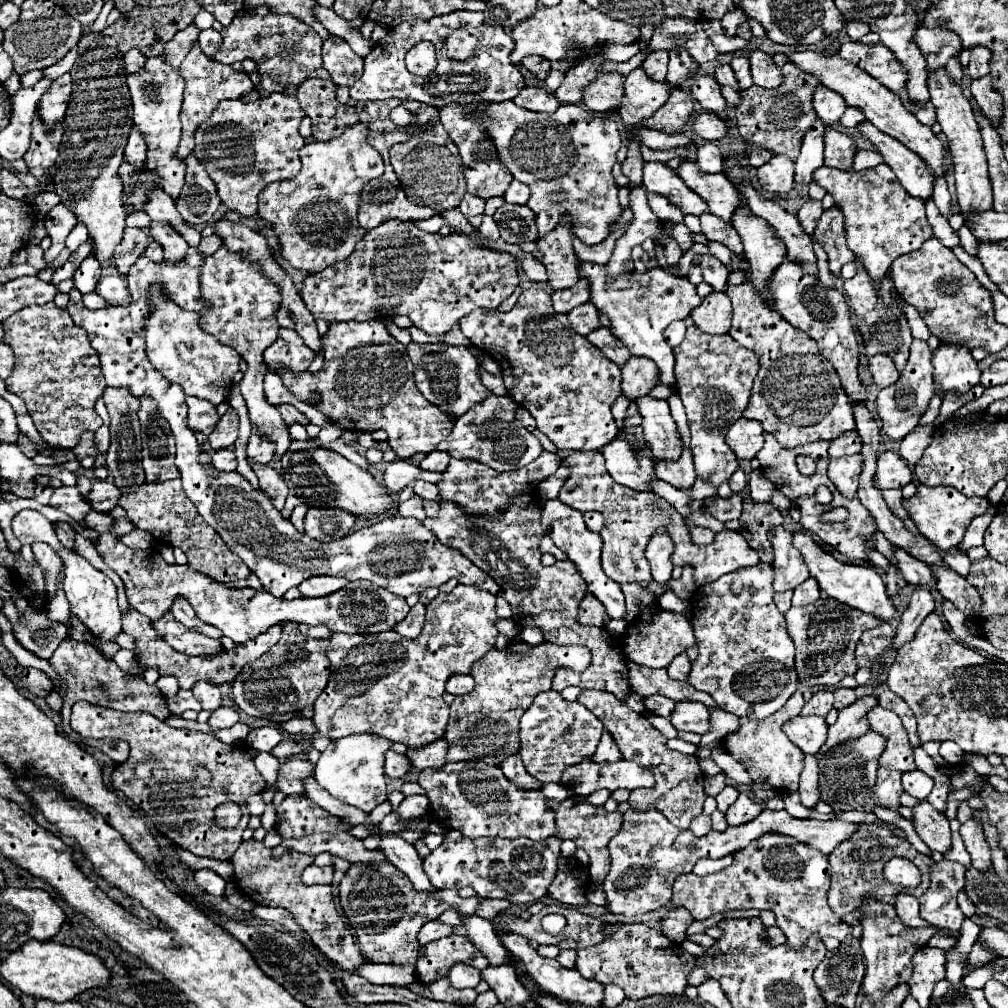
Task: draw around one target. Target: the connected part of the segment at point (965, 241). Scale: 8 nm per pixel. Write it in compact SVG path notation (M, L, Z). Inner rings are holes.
M961 226L961 228L957 230L957 234L959 234L959 238L961 238L961 246L965 248L965 252L971 254L971 256L975 256L975 254L977 254L977 238L973 236L973 232L971 232L967 226Z

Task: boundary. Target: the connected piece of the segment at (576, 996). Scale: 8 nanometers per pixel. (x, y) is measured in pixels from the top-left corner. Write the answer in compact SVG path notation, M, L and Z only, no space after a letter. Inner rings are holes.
M501 932L499 934L499 940L501 944L515 956L519 958L523 964L525 964L525 970L527 974L541 986L545 988L549 994L565 1000L565 1002L581 1002L581 1004L587 1004L587 1006L599 1006L601 1000L603 1000L603 984L595 982L595 980L587 980L583 978L577 970L567 970L563 968L557 960L547 960L543 956L539 956L539 952L529 944L529 940L525 940L523 936L519 934L511 934L511 932Z

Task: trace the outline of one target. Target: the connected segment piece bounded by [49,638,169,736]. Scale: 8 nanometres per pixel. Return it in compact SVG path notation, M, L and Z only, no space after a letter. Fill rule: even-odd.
M67 638L59 644L59 648L55 650L49 664L51 664L51 668L55 668L61 682L65 682L65 686L59 686L57 690L63 698L61 716L63 716L63 730L67 736L75 734L69 728L69 712L77 700L87 700L91 704L107 706L107 708L115 708L115 710L123 710L123 712L149 712L149 714L157 716L159 720L165 720L169 716L169 710L165 706L165 698L161 696L161 692L155 684L147 686L143 676L129 678L125 672L119 670L119 666L113 660L105 658L93 644L75 642L75 640ZM65 666L69 666L71 670L67 670Z

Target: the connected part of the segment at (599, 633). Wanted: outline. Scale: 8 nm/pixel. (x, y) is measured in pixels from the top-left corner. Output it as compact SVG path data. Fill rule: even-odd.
M531 492L517 494L513 506L507 506L497 518L469 518L453 502L439 502L439 512L435 518L425 518L423 524L433 530L433 534L445 544L461 550L475 566L495 578L503 588L505 600L513 606L513 620L517 624L535 624L545 632L545 640L551 644L579 644L591 650L591 664L587 670L577 674L575 670L557 670L552 680L552 689L561 692L565 686L595 688L615 694L619 700L629 692L627 668L621 658L621 650L609 642L609 632L597 626L585 626L577 622L579 598L587 594L587 586L581 572L573 562L555 562L545 568L539 560L539 542L543 538L541 528L541 508L535 504ZM517 522L517 524L507 524Z

